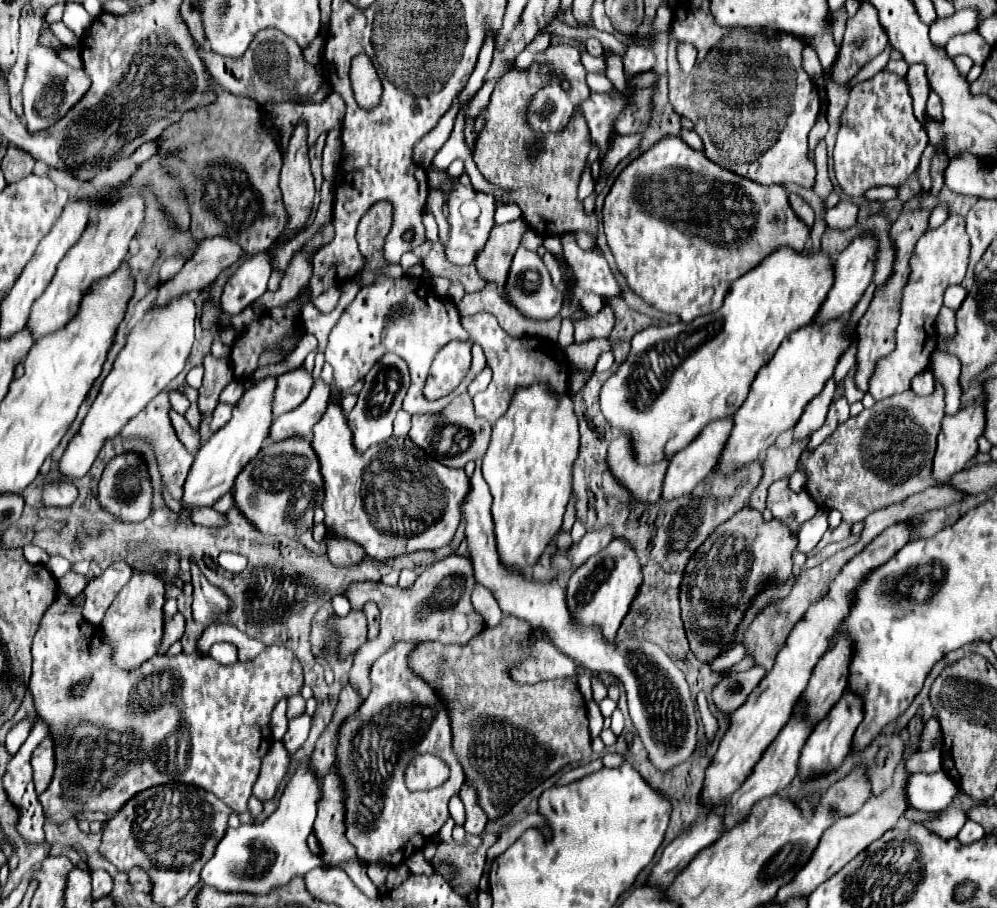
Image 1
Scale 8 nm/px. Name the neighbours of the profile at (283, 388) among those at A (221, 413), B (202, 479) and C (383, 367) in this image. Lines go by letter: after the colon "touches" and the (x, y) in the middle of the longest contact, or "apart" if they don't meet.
A: apart
B: touches (272, 398)
C: apart

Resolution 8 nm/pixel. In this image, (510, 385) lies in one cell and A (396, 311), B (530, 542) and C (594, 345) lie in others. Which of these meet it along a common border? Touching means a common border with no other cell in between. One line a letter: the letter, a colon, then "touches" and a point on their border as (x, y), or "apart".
A: touches (483, 350)
B: touches (526, 386)
C: touches (565, 357)

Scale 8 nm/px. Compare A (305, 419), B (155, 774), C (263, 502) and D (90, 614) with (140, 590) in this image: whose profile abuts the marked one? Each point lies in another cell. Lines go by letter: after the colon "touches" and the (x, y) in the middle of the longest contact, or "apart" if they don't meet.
A: apart
B: touches (111, 654)
C: apart
D: touches (114, 598)

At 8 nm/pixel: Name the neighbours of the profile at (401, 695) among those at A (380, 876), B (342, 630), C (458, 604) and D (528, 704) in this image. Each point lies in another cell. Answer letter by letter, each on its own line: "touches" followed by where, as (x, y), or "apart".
A: touches (380, 862)
B: apart
C: touches (377, 659)
D: touches (444, 709)

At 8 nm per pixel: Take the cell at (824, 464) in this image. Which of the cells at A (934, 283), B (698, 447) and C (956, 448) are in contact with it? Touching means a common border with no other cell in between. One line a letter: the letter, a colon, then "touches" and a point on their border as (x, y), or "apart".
A: touches (893, 395)
B: apart
C: touches (935, 451)

